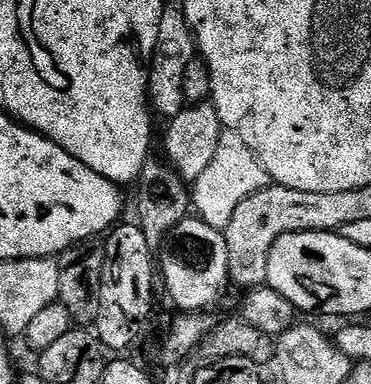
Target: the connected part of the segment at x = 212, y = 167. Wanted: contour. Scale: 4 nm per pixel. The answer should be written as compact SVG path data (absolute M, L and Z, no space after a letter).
M224 133L218 140L217 152L213 162L199 176L191 189L192 206L196 214L217 230L226 230L232 221L232 213L241 202L249 195L256 194L261 189L266 189L271 183L270 177L265 172L263 165L245 146L245 141L232 133Z

